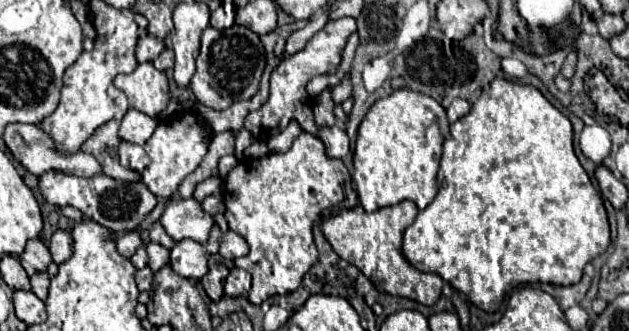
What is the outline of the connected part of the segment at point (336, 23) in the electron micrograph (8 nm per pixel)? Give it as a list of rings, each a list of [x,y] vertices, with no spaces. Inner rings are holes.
[[[337,18],[337,20],[329,20],[325,24],[323,30],[319,30],[303,50],[299,50],[297,54],[285,58],[271,74],[271,92],[269,92],[269,100],[267,104],[263,104],[259,110],[249,112],[245,118],[245,128],[251,132],[253,138],[257,138],[259,142],[267,142],[271,136],[283,132],[287,128],[287,124],[291,120],[297,120],[299,126],[309,132],[315,134],[317,138],[321,138],[321,142],[325,144],[327,156],[329,158],[345,159],[350,154],[350,140],[347,138],[347,132],[337,128],[337,126],[319,126],[313,118],[313,102],[315,98],[307,92],[307,82],[315,76],[321,74],[333,74],[339,66],[341,60],[341,52],[345,48],[345,42],[349,38],[351,32],[355,32],[355,18]]]

